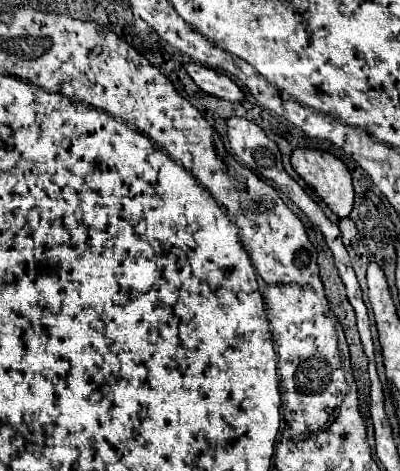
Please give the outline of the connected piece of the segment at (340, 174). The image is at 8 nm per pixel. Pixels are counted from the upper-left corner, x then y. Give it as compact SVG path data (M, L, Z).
M298 147L292 151L292 167L294 171L304 179L304 183L332 209L332 213L336 213L338 217L348 217L352 211L352 203L354 203L354 189L352 189L352 177L350 171L346 169L346 165L334 157L332 153L320 151L320 149L310 149L310 147Z

